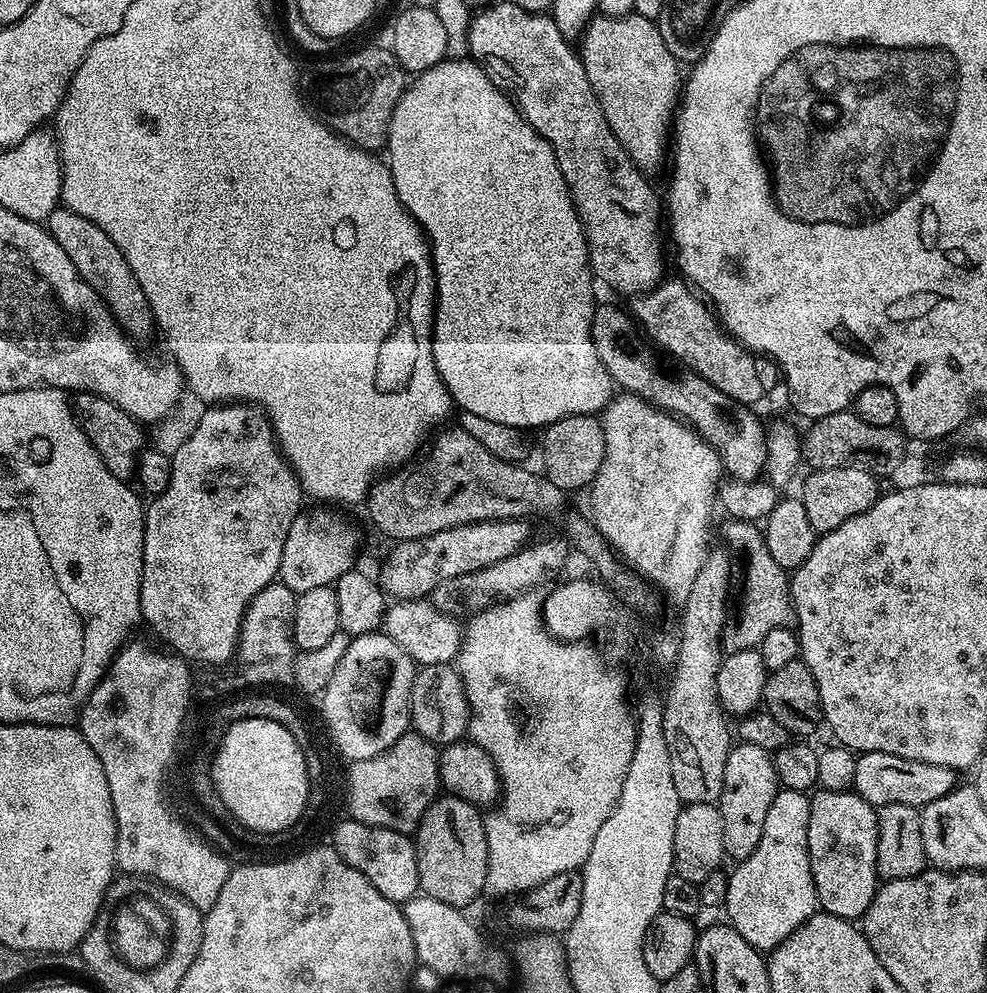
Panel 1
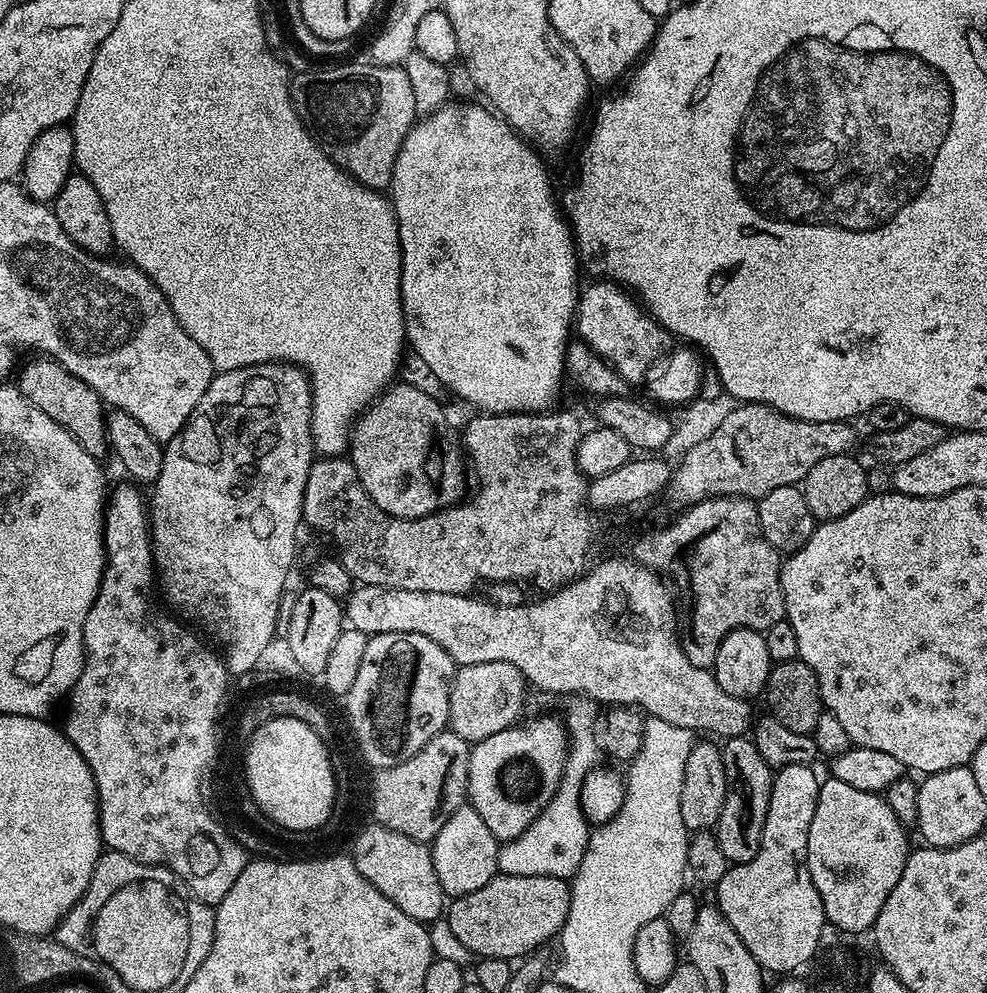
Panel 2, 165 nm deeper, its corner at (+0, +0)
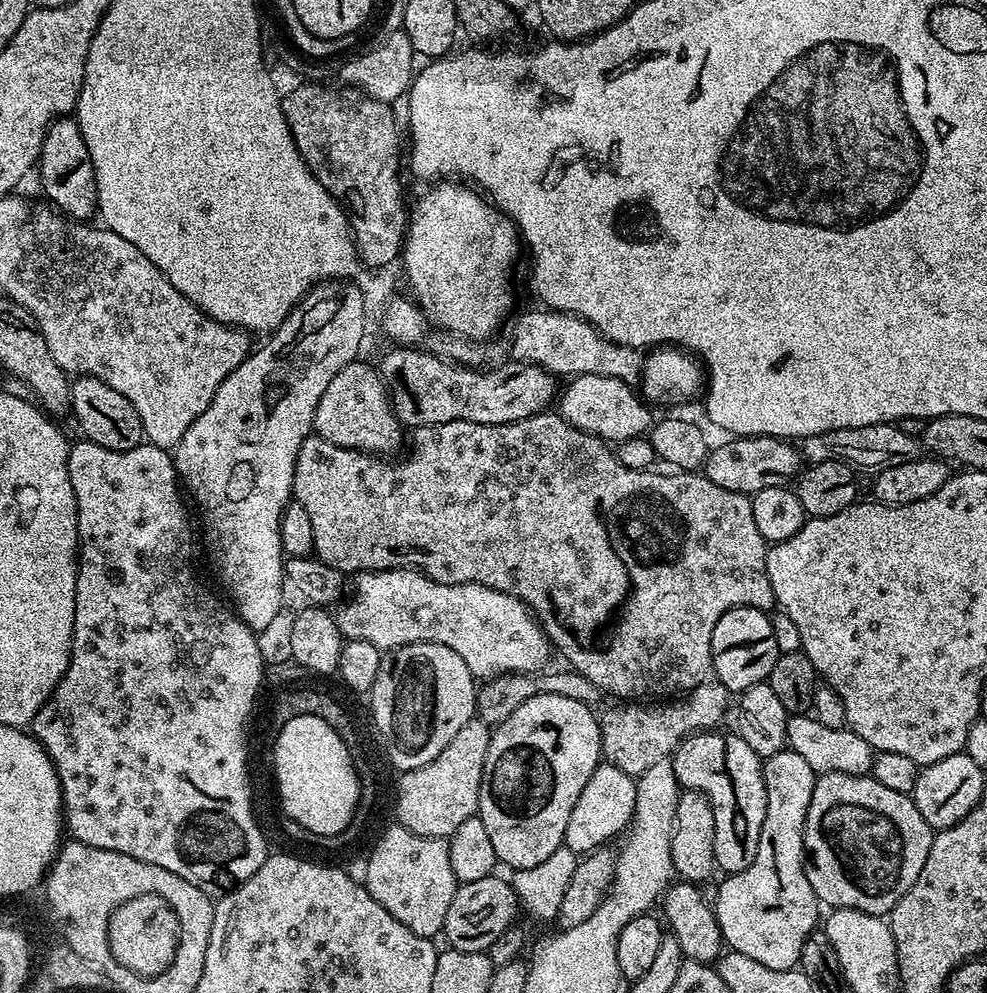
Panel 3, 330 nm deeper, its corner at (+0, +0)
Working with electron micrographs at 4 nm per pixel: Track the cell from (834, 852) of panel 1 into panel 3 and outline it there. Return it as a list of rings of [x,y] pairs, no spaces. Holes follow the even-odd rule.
[[[825,772],[816,781],[814,794],[810,798],[810,810],[804,819],[804,873],[821,905],[832,910],[853,908],[862,910],[866,914],[884,916],[891,913],[893,906],[902,898],[902,894],[906,894],[906,890],[910,890],[910,886],[914,886],[918,874],[922,874],[922,866],[926,866],[926,854],[930,854],[933,835],[934,829],[926,822],[926,818],[922,818],[922,814],[918,814],[918,806],[912,801],[909,793],[890,790],[888,787],[882,786],[882,782],[878,782],[870,774],[855,776],[854,774]]]

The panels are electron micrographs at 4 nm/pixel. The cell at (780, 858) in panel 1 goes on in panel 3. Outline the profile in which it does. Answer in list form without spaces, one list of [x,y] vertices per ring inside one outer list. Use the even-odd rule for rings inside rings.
[[[791,750],[767,757],[763,766],[766,818],[758,838],[758,854],[754,854],[754,862],[750,862],[744,872],[728,874],[718,885],[714,907],[724,943],[731,951],[746,954],[746,958],[754,958],[754,962],[762,962],[762,966],[770,966],[770,970],[786,970],[799,965],[802,946],[808,935],[817,931],[821,919],[822,905],[804,873],[804,819],[810,810],[810,798],[814,794],[818,774],[810,770],[802,754]]]

